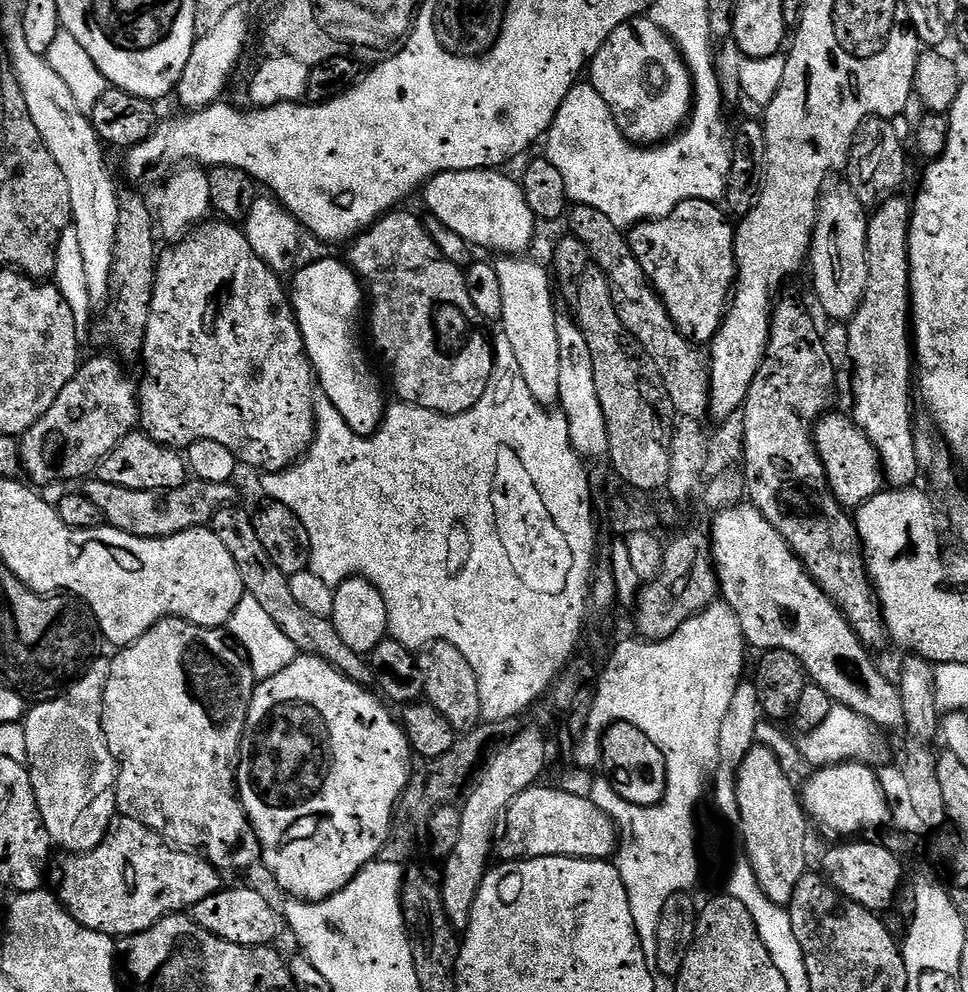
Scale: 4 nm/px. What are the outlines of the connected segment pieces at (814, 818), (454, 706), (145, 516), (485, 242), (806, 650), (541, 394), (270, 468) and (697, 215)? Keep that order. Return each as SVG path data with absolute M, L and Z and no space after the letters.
M841 762L821 767L808 781L802 784L802 808L810 817L813 825L821 824L828 832L837 832L837 837L852 838L863 828L872 828L875 824L880 824L890 816L889 801L886 798L877 780L877 773L864 762Z
M435 640L419 653L418 661L425 676L424 696L427 703L433 704L438 714L442 714L442 718L446 718L446 722L450 722L450 726L454 726L457 733L463 734L481 723L484 711L482 680L476 675L470 662L466 662L458 646L450 646L450 642Z
M92 478L83 485L82 491L86 498L90 498L90 502L94 502L94 506L98 506L98 510L102 510L105 525L126 534L134 534L138 538L162 538L191 528L211 525L212 515L235 501L232 500L236 496L234 485L232 482L215 484L192 478L180 488L169 492L155 492L126 490L126 486L114 486L114 482L102 482L99 478Z
M487 168L443 172L424 185L422 197L428 203L427 211L436 216L438 222L446 222L454 234L462 234L468 244L500 252L496 254L516 256L527 253L524 251L536 236L538 221L530 210L530 202L526 202L521 181L511 180L502 173Z
M741 502L731 508L722 508L715 513L716 516L712 520L712 532L710 531L710 543L712 545L712 563L716 566L716 578L718 581L718 592L722 597L723 603L732 607L734 614L738 618L738 622L744 631L744 639L749 645L752 644L759 650L786 650L790 654L794 654L794 658L798 658L798 662L802 662L804 671L808 673L808 678L811 683L818 685L822 690L826 690L826 694L830 694L833 704L841 704L848 709L854 710L860 717L866 717L868 722L875 727L882 727L888 730L899 731L903 729L905 722L905 714L902 709L902 700L899 687L892 683L878 670L877 666L872 662L869 649L864 647L864 644L856 636L852 627L848 625L844 615L840 613L836 603L828 597L812 580L812 575L807 572L796 555L792 552L792 547L788 545L782 538L782 534L778 534L778 530L774 526L770 526L770 522L766 522L766 518L751 502Z
M500 258L495 261L496 273L498 274L498 286L502 290L502 314L499 323L504 324L502 334L510 342L510 350L514 350L514 358L518 362L518 370L522 370L522 378L526 378L526 387L530 389L530 394L534 394L534 398L545 406L552 406L559 401L560 391L558 390L558 332L556 330L556 317L558 310L552 306L552 288L554 292L554 284L550 279L550 272L547 267L544 268L540 264L535 264L532 260L524 260L528 258Z
M219 218L209 219L199 225L183 240L168 246L161 251L156 266L156 285L152 291L152 305L148 315L148 325L144 335L144 381L138 384L138 399L140 402L139 427L144 435L154 442L164 444L168 448L187 450L194 442L209 440L222 442L226 450L233 452L241 465L249 464L252 468L261 468L261 473L280 472L290 468L303 457L312 445L316 436L316 401L318 388L314 383L312 364L308 361L308 353L304 351L304 339L296 321L296 313L292 311L292 301L289 293L280 285L281 277L273 272L266 262L254 254L250 242L244 237L243 227Z
M687 200L668 216L634 225L627 237L638 266L660 295L674 326L691 344L711 345L728 314L736 282L736 233L725 209L710 200Z

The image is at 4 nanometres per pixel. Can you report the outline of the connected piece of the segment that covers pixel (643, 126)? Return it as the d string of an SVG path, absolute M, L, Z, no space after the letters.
M647 18L627 20L598 50L590 65L590 82L594 90L606 102L614 122L622 130L622 134L633 144L655 146L673 136L684 127L692 111L694 93L692 76L684 64L676 43L666 35L654 22Z

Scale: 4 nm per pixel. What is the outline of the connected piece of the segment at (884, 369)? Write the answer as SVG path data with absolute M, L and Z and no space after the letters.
M889 196L868 217L868 281L858 310L846 324L848 356L852 359L850 415L872 443L885 481L896 490L913 487L917 483L916 475L922 472L914 454L917 429L912 428L914 348L910 343L908 291L908 221L912 219L912 209L902 197Z

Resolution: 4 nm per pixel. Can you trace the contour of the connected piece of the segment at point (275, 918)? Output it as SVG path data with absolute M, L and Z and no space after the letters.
M227 888L195 904L190 910L192 921L202 926L202 930L210 930L210 934L243 948L262 948L276 942L272 940L279 938L280 924L282 928L282 916L278 908L252 888Z

